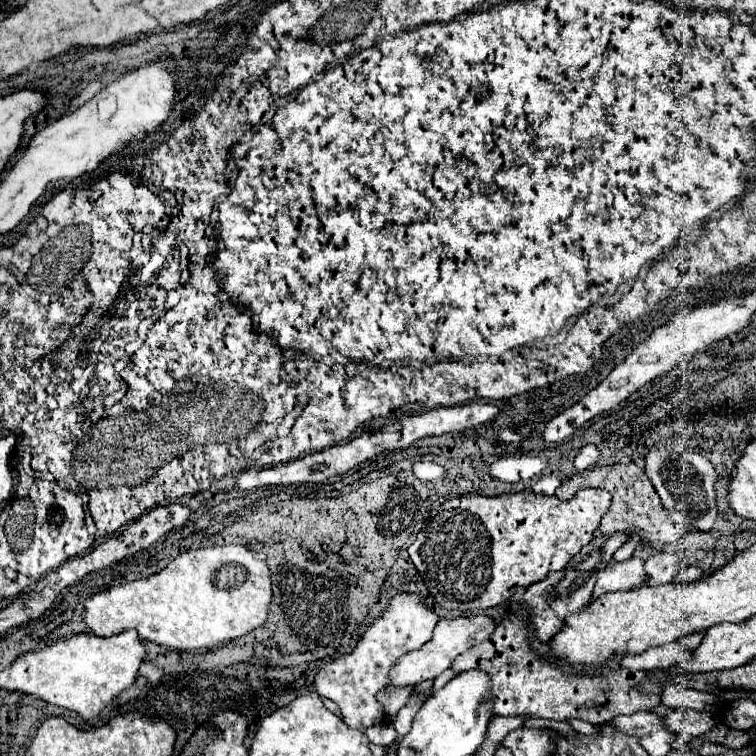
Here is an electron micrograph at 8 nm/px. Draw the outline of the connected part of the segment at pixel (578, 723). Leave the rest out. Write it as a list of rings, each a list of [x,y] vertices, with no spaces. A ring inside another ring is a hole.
[[[570,719],[569,723],[574,728],[574,730],[579,733],[582,733],[586,736],[593,736],[593,737],[597,735],[597,731],[595,727],[588,722],[578,719]]]

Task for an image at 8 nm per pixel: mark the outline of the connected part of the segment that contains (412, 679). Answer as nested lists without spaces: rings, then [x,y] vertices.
[[[484,615],[438,621],[432,639],[428,643],[424,643],[424,647],[412,651],[408,655],[402,655],[396,661],[396,667],[392,667],[392,671],[388,675],[388,685],[386,687],[408,687],[408,685],[414,687],[414,685],[420,685],[424,681],[434,681],[442,671],[446,671],[450,667],[450,663],[458,655],[462,655],[464,651],[482,643],[484,639],[488,639],[492,631],[494,631],[494,621],[490,617],[484,617]]]

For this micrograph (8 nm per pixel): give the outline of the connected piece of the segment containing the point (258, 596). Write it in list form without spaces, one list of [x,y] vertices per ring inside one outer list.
[[[226,545],[186,551],[152,577],[96,593],[84,603],[84,621],[100,637],[136,629],[142,641],[192,651],[254,631],[268,619],[270,601],[268,563],[244,545]]]

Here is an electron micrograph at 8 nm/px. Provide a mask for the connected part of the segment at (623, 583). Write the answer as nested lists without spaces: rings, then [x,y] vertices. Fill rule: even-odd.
[[[632,557],[622,563],[612,563],[606,569],[598,571],[596,587],[594,587],[594,597],[600,597],[604,593],[612,591],[630,591],[638,589],[644,585],[644,559]]]

